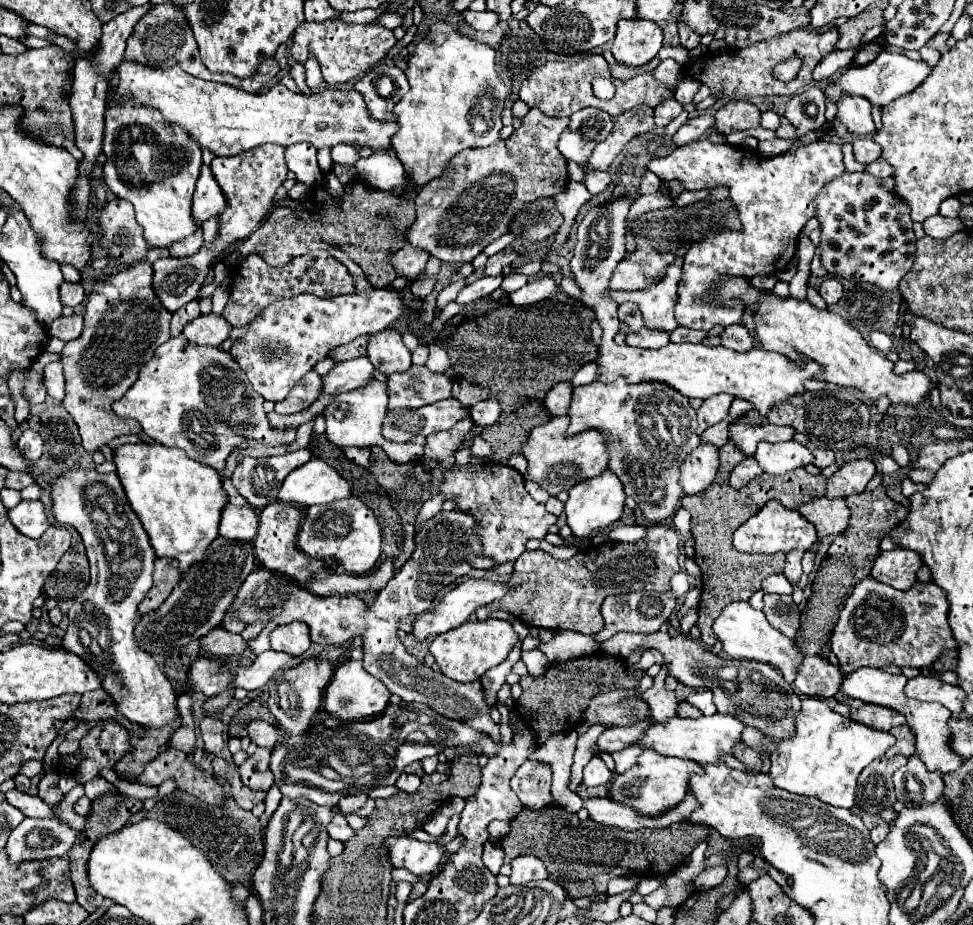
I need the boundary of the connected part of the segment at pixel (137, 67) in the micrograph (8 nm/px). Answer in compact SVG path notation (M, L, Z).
M123 60L115 74L119 78L119 102L133 98L135 104L157 108L169 124L185 128L201 148L211 150L215 156L237 156L267 142L279 146L309 142L317 150L349 144L357 148L367 146L373 152L393 152L389 140L397 134L397 122L373 120L357 90L325 88L307 96L275 84L265 94L249 94L229 84L195 78L179 66L161 70L135 60Z

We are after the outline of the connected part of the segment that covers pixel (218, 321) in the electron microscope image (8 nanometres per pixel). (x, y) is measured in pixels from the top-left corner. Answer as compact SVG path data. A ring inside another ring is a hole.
M207 314L195 318L191 324L185 326L183 334L187 336L189 342L199 344L199 346L221 346L231 332L231 324L223 316Z

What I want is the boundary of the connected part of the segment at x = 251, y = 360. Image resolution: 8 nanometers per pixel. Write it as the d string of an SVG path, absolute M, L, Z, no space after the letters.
M369 288L365 292L353 292L353 294L343 294L343 296L331 296L331 298L317 298L309 294L299 294L293 298L283 298L273 304L269 304L253 322L249 332L235 340L231 352L237 364L245 370L253 390L261 394L265 400L281 400L285 398L291 388L309 372L313 366L323 360L333 348L341 344L349 344L357 336L363 334L375 334L385 328L389 328L395 320L403 318L407 306L403 302L403 294L399 290L387 290L387 288Z

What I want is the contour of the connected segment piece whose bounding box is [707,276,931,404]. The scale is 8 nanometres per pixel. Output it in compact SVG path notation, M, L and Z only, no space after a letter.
M721 276L711 292L707 294L707 304L711 308L721 308L729 300L741 300L745 306L753 306L759 300L759 306L753 312L755 322L755 334L763 350L781 352L789 358L797 358L797 354L803 354L815 362L819 362L825 370L819 374L819 380L827 380L839 386L853 386L863 392L863 398L877 400L879 396L887 394L893 404L917 404L931 392L929 378L919 372L907 372L901 376L895 376L893 362L889 362L885 356L881 356L873 346L865 342L859 330L855 330L847 320L843 320L839 314L831 310L819 310L809 300L797 300L797 298L779 298L771 290L757 290L747 278L743 276Z

